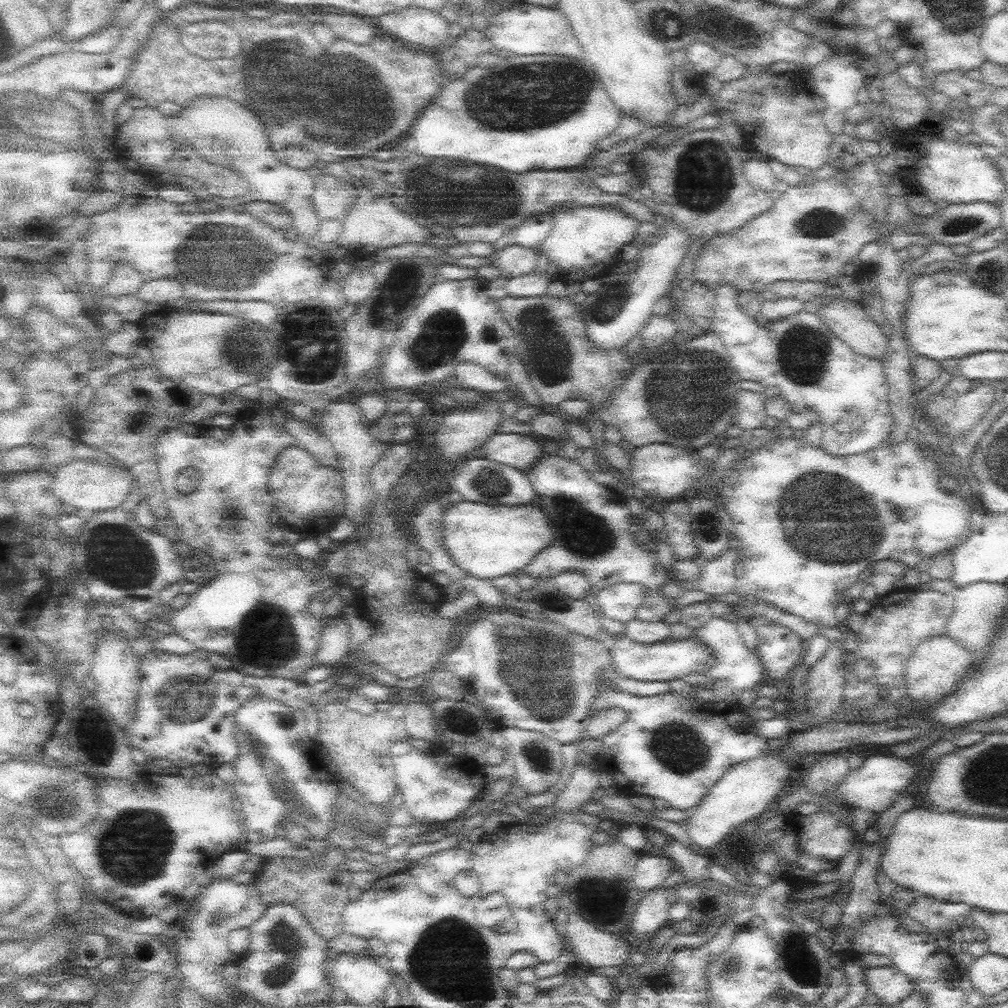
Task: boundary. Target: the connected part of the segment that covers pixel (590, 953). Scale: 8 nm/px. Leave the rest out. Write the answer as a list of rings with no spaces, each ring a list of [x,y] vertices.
[[[579,912],[569,915],[565,939],[573,948],[579,964],[594,968],[625,968],[632,956],[625,938],[598,929]]]

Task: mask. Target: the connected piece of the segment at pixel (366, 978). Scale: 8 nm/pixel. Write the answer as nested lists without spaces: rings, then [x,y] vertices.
[[[340,953],[336,959],[329,962],[332,968],[330,977],[335,988],[340,988],[352,1002],[368,1006],[368,1004],[378,1004],[384,998],[391,998],[389,994],[392,978],[388,970],[384,969],[380,964],[376,964],[377,953],[365,955],[364,953],[348,954]]]

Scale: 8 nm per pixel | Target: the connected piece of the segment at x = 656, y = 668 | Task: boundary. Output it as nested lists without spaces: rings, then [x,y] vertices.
[[[626,636],[618,641],[608,643],[608,652],[612,658],[614,668],[624,674],[626,678],[642,680],[642,682],[670,681],[677,678],[686,678],[688,674],[706,674],[710,667],[714,667],[714,654],[698,640],[698,638],[674,639],[668,637],[662,642],[642,644]]]

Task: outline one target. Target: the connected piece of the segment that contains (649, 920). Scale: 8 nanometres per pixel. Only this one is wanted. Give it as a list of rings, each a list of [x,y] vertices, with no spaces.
[[[662,886],[649,891],[637,905],[631,921],[632,932],[644,936],[644,934],[656,934],[668,926],[671,904],[666,898],[667,891]]]

